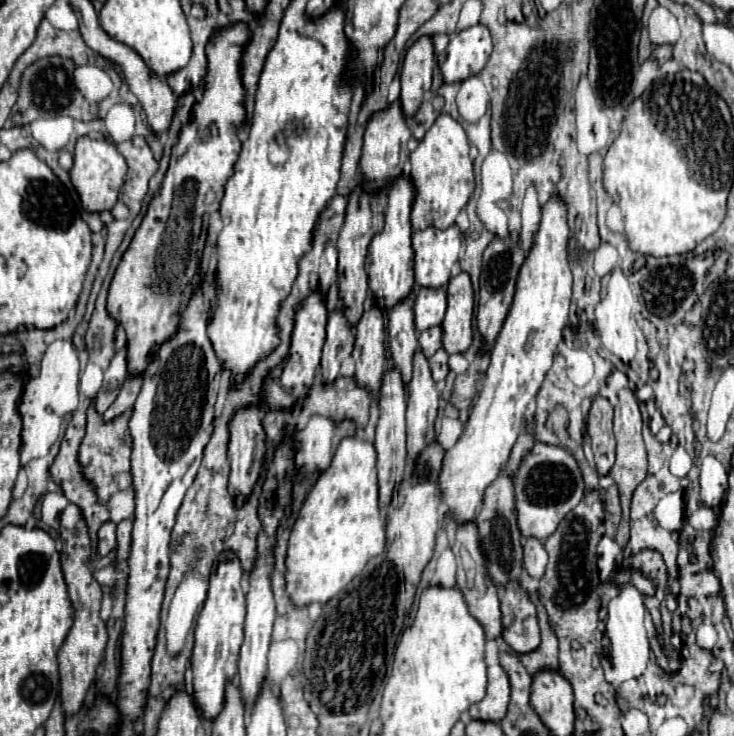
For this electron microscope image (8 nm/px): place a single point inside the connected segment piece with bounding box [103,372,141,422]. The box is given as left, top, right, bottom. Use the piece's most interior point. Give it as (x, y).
(132, 385)

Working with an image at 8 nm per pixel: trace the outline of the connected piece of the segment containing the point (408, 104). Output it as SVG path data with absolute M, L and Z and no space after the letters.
M421 36L405 54L401 68L401 106L407 116L413 116L427 90L431 88L431 74L435 66L435 48L431 36Z

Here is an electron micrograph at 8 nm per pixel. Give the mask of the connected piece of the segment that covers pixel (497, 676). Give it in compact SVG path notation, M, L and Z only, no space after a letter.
M501 664L489 666L487 668L487 694L481 702L473 704L469 708L471 718L475 720L501 720L507 712L507 704L509 704L509 676L507 672L501 668Z

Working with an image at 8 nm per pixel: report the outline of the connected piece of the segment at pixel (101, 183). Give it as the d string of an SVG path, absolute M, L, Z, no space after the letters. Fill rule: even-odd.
M81 136L75 144L73 168L71 168L71 184L75 186L81 204L87 212L103 212L111 210L117 202L117 196L123 186L123 178L127 174L125 158L119 154L113 142L109 140L95 140L89 136Z

